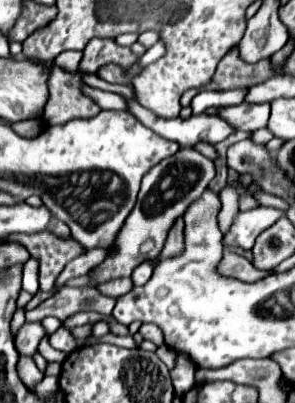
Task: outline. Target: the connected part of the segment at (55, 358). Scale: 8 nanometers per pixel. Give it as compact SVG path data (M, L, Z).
M46 335L40 342L38 346L39 353L46 359L47 362L58 362L62 363L66 357L67 354L62 353L61 351L58 351L51 347L49 344L48 335Z

